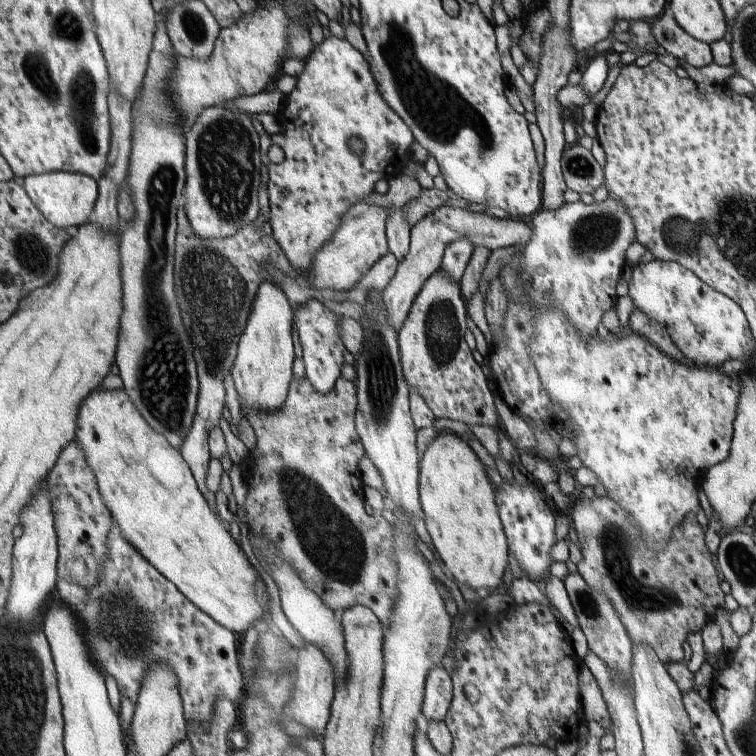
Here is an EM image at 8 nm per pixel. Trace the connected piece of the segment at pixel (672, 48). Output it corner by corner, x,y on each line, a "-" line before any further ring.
668,3
663,13
652,21
652,34
664,50
696,68
704,68
714,62
710,44
695,40
690,34
686,34
676,24

